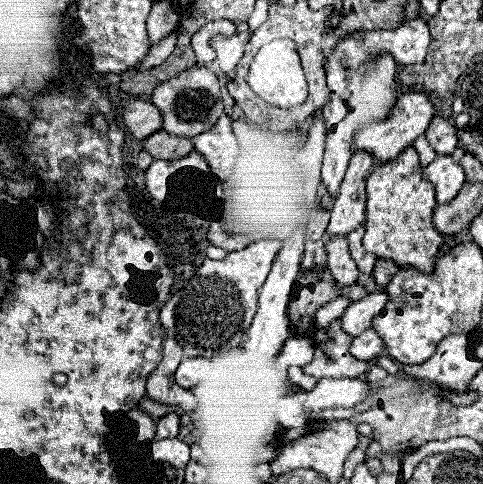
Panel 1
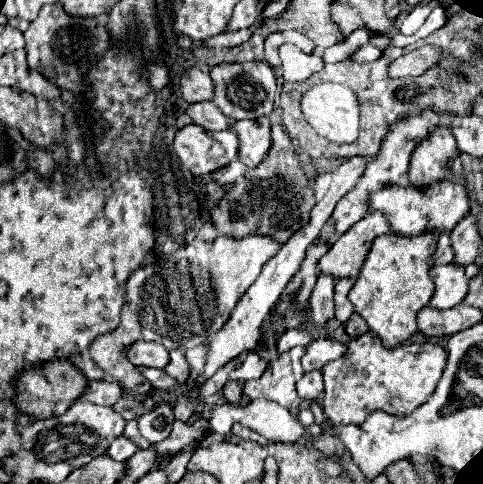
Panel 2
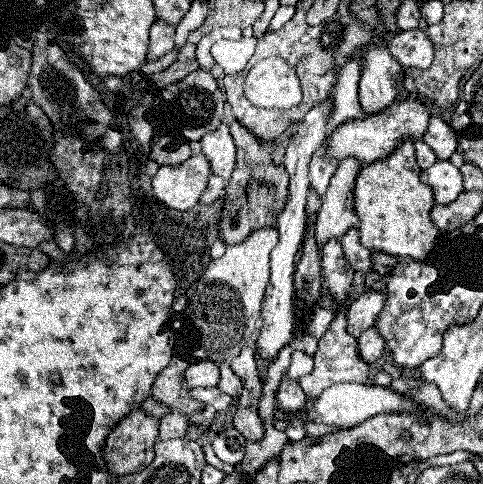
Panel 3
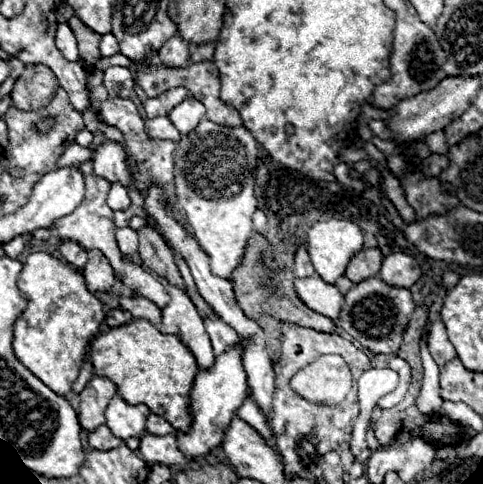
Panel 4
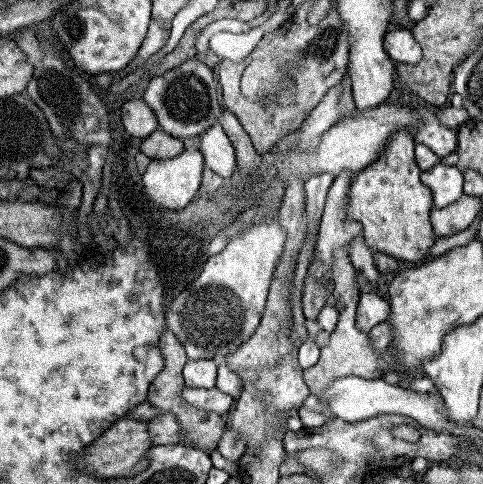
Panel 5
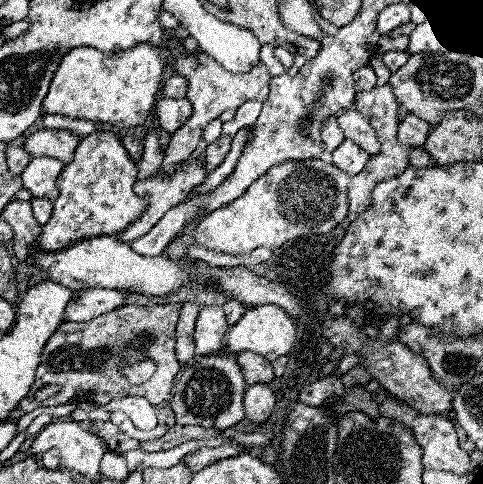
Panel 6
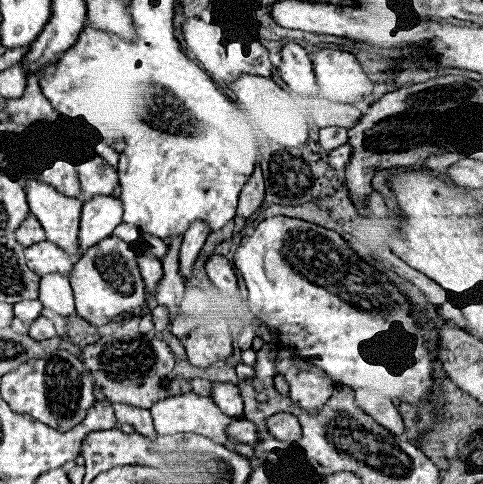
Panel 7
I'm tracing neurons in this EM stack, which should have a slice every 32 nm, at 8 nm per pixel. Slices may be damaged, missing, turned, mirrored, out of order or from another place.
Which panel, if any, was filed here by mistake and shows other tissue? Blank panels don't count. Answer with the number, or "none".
7

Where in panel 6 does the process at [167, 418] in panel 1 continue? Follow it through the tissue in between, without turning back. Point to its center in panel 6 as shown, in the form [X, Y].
[413, 131]

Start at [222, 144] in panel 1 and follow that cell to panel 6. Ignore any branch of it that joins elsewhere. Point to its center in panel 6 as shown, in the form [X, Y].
[210, 325]

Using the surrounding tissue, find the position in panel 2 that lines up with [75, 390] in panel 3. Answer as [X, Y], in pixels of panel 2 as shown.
[12, 309]

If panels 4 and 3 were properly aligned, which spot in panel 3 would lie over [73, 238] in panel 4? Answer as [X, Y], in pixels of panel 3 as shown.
[364, 356]

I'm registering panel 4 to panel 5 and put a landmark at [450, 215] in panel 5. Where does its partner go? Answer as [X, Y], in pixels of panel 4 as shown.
[100, 397]

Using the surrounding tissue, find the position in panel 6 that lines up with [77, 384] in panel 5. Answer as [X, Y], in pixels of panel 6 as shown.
[457, 216]

